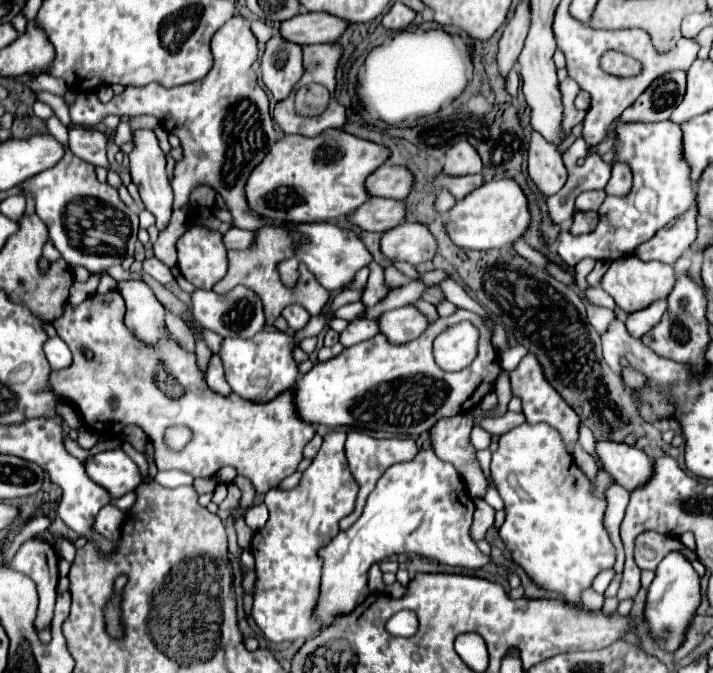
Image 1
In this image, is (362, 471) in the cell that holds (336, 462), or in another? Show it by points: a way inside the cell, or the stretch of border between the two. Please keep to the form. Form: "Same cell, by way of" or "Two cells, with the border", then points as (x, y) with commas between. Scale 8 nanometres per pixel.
Two cells, with the border (353, 510), (358, 496), (359, 485), (355, 482), (351, 470), (349, 470), (349, 462), (344, 449), (345, 442), (347, 441), (346, 432)

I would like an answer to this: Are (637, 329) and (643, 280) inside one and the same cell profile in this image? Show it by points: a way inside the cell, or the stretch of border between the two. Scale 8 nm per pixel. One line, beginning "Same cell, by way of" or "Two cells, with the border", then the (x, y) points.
Two cells, with the border (629, 314), (633, 314), (633, 312), (639, 310), (643, 310), (643, 308), (651, 306), (651, 304), (654, 304), (657, 300), (666, 299)

